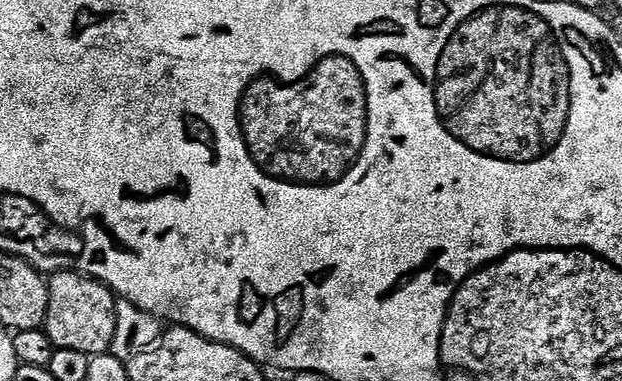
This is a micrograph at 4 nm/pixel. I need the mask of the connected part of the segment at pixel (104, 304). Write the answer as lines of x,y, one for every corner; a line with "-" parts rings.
73,272
53,275
48,285
50,308
44,329
55,347
91,356
107,353
114,344
118,319
118,302
114,291
109,290
103,282

